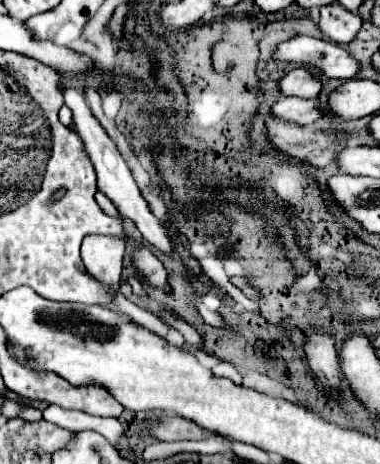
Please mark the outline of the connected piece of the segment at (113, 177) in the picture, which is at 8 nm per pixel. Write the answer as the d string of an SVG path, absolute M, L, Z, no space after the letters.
M66 88L64 90L64 100L66 100L66 106L72 108L74 112L74 128L76 132L80 134L80 138L84 140L86 144L86 152L94 164L94 170L96 170L96 178L98 178L98 190L104 192L120 210L122 216L130 218L136 222L138 230L142 232L142 236L152 242L160 252L164 254L172 254L172 242L170 242L170 236L168 236L168 230L160 226L160 222L154 218L154 214L148 210L148 204L146 200L142 198L140 194L140 188L136 186L134 178L132 178L132 172L130 168L126 166L122 154L118 152L116 144L110 140L110 136L106 134L106 130L100 126L100 122L92 116L90 108L86 106L86 100L84 100L84 94L80 90L74 90L74 88Z

